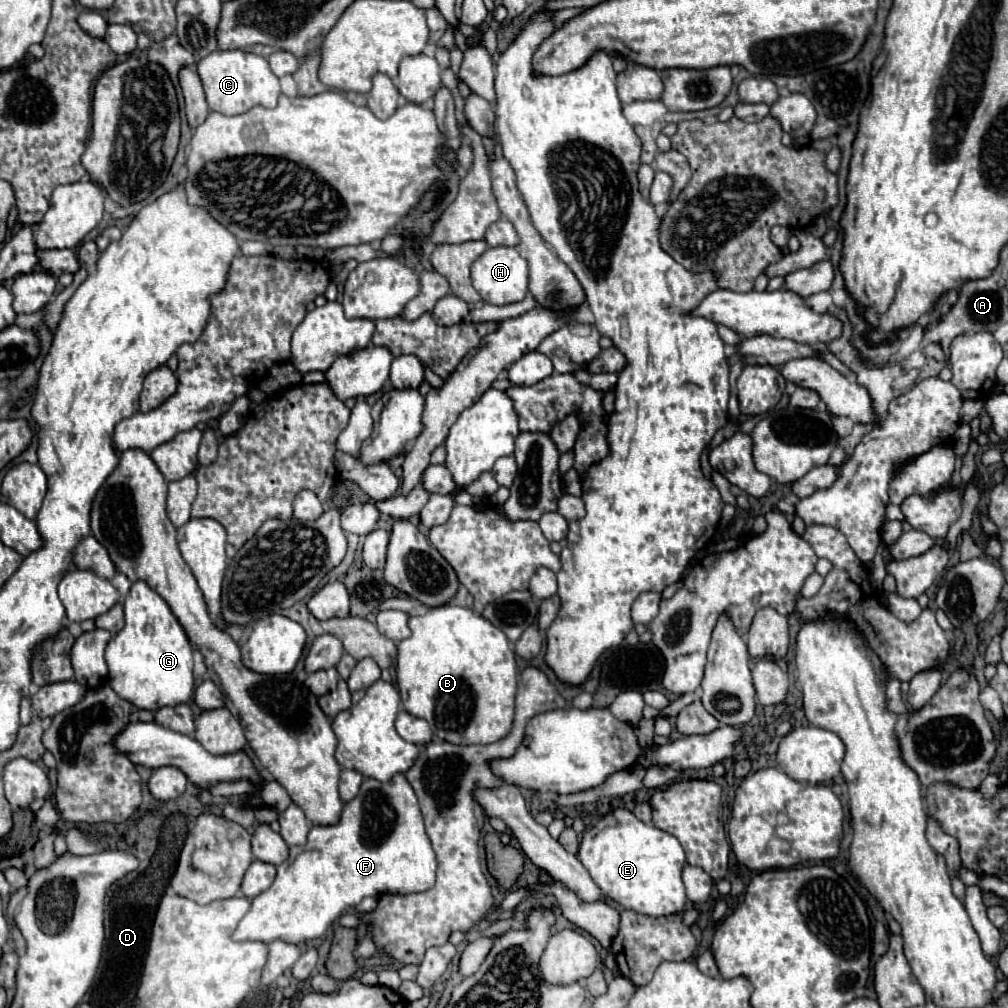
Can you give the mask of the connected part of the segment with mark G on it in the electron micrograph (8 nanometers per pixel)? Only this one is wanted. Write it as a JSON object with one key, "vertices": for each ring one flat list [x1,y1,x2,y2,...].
{"vertices":[[134,581,124,599,124,617,124,629,106,647,110,687,138,709,156,711,188,703,194,689,192,645,170,605,146,581]]}

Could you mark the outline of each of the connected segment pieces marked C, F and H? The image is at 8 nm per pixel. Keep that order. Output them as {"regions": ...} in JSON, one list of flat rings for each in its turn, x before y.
{"regions":[[[216,49,212,55,198,61,198,75,204,83,210,111,218,111,222,115,240,115,256,105,276,107,280,97,278,77,272,73,268,61,254,53]],[[402,773,388,783,364,779,360,793,344,805,338,825,316,825,308,833,308,843,290,849,290,857,278,865,278,875,272,887,252,899,252,907,238,923,232,939,236,941,284,941,304,943,324,935,324,931,348,909,354,909,364,897,378,897,384,893,420,893,434,885,436,855,424,829,418,799]],[[490,247,472,263,470,269,472,285,480,293,482,301,492,305,508,305,522,301,528,291,528,267,526,261,520,257,520,253,514,247]]]}

